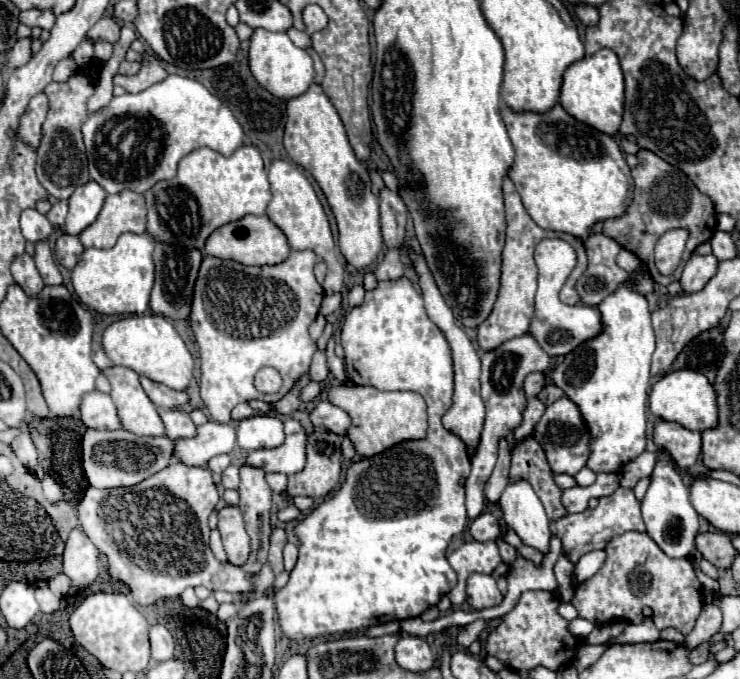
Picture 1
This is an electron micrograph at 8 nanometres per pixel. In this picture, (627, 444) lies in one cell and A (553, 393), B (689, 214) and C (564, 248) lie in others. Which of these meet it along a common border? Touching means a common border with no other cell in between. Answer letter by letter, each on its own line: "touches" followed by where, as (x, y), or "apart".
A: touches (558, 387)
B: touches (644, 267)
C: touches (586, 339)

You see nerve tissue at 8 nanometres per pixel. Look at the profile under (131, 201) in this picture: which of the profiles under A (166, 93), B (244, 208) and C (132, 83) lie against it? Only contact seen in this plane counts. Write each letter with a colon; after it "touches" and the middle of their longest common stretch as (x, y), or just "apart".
A: touches (125, 189)
B: touches (146, 211)
C: apart

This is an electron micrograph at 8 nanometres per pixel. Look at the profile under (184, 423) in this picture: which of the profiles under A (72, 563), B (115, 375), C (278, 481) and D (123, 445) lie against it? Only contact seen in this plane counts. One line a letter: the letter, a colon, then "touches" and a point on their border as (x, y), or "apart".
A: apart
B: touches (161, 421)
C: apart
D: touches (169, 437)

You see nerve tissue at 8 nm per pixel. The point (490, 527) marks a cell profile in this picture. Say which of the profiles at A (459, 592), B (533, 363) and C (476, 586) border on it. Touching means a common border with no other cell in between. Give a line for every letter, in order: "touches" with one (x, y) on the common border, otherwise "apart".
A: touches (482, 541)
B: touches (478, 515)
C: apart

